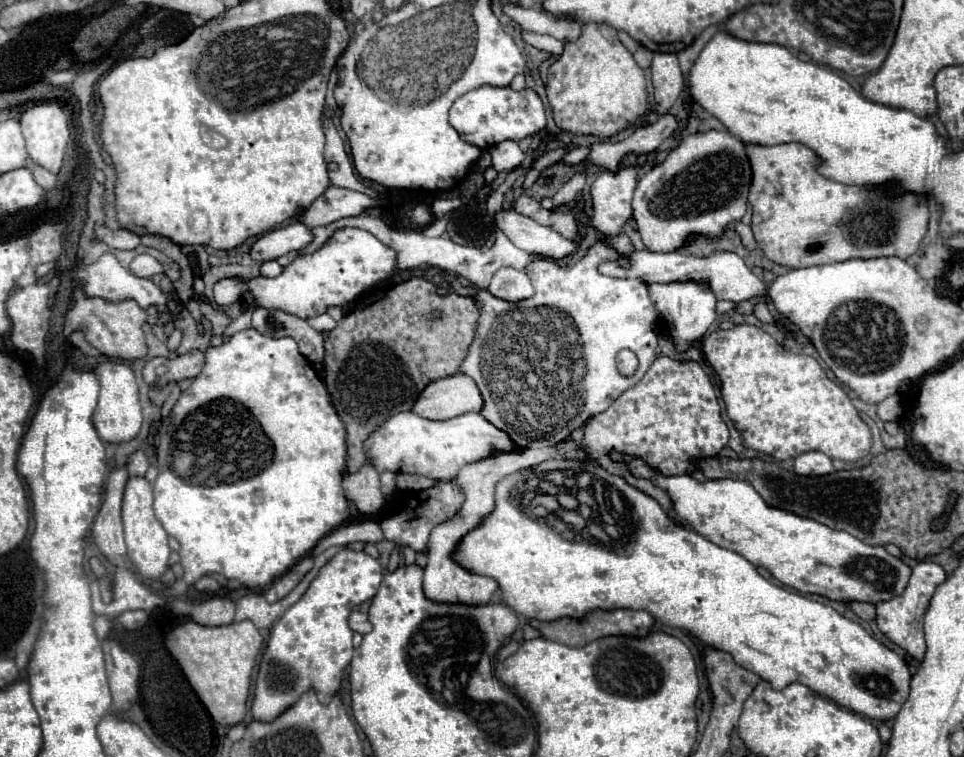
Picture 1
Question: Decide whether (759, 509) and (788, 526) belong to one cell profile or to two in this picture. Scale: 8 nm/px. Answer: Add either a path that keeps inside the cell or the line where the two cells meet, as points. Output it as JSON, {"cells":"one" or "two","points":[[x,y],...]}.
{"cells":"one","points":[[773,518]]}

